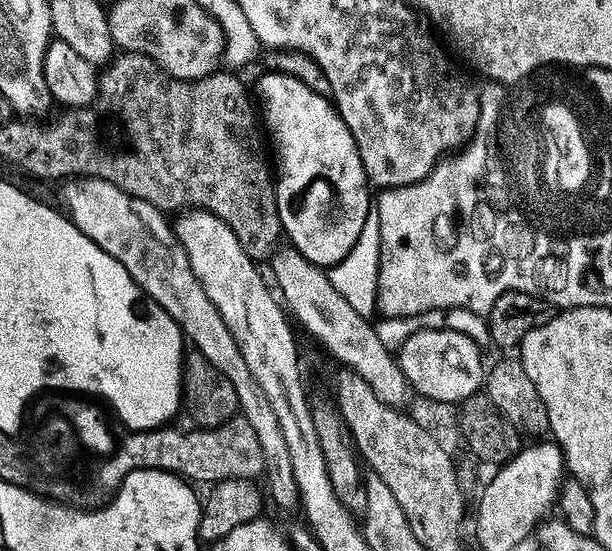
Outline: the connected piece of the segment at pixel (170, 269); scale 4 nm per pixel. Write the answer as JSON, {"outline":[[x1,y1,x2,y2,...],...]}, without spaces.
{"outline":[[80,176,75,180,65,181,63,186,63,209,72,223,90,240,94,240,98,248,114,256,114,260,118,260,122,268,130,272,130,276,140,285,145,295,180,325,183,337,191,345,193,342,198,353,210,364,214,364,214,368,222,371,230,384,234,384,234,392,238,392,240,401,239,413,250,424,250,428,254,428,254,436,258,436,258,448,262,448,263,477,268,478,267,497,272,497,273,504,284,510,299,511,300,489,294,480,289,449,286,448,278,418,274,416,262,388,251,377,230,329,223,323,222,316,194,276,190,260,182,244,176,239,175,229,164,219,167,217,146,200,138,200,101,178]]}

